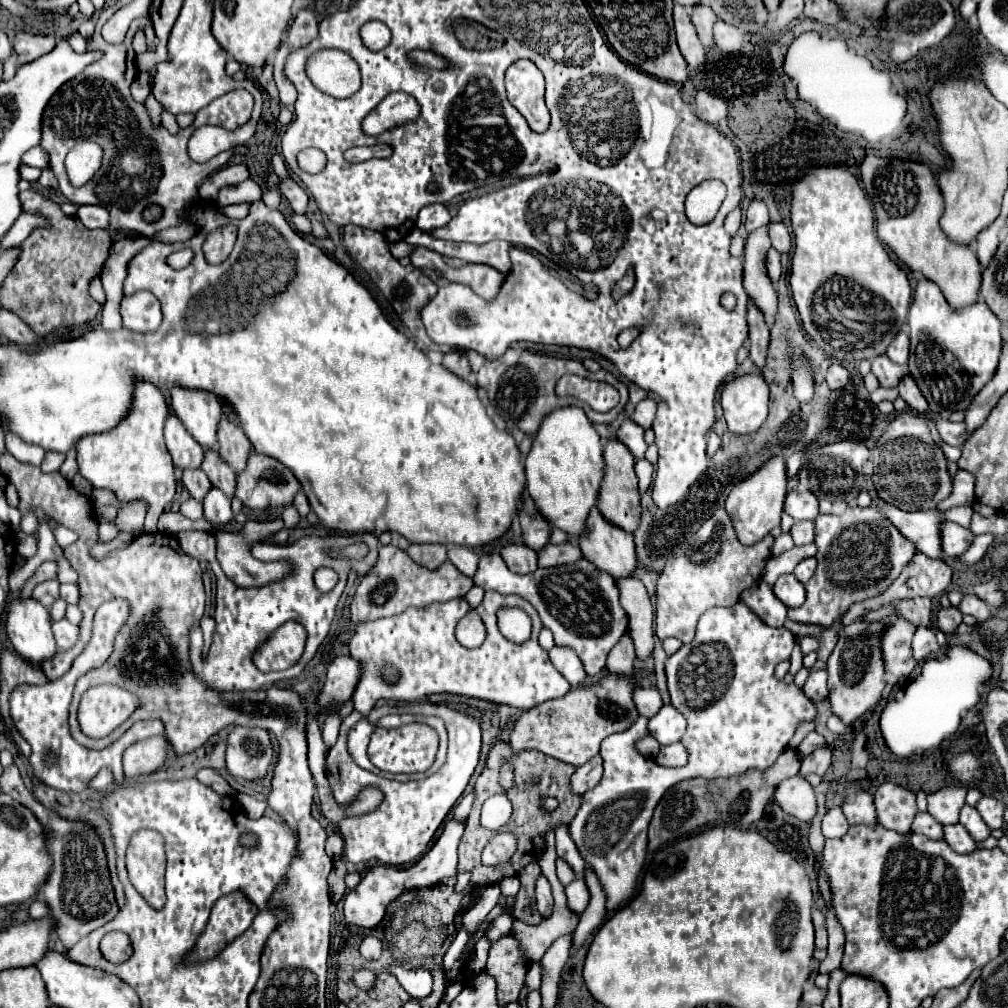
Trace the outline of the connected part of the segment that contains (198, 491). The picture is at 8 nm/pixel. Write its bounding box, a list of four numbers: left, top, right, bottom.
[182,469,212,501]

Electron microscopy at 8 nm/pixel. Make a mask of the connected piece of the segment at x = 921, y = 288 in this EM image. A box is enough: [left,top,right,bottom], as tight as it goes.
[908,281,1002,417]

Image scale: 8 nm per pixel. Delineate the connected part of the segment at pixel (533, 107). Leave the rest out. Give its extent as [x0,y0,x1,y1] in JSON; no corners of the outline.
[506,59,550,133]

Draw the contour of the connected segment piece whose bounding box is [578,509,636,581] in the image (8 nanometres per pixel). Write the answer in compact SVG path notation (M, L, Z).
M592 509L588 517L588 529L590 531L578 543L582 555L616 581L632 577L636 571L634 537L610 525L604 517L600 517L598 509Z

